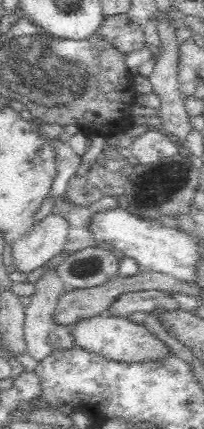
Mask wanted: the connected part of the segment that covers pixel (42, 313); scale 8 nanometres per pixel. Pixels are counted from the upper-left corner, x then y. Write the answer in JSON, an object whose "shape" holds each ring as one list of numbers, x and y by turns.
{"shape":[[58,265,49,267,34,284,34,292,30,294,31,301,25,308,24,336,27,353,37,361,53,351,46,338,55,327,52,312,56,308,56,300,64,292,64,284,57,274]]}

